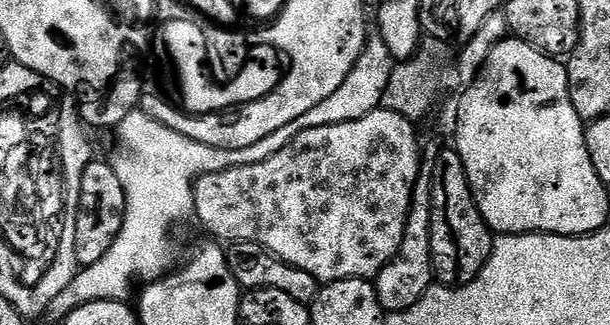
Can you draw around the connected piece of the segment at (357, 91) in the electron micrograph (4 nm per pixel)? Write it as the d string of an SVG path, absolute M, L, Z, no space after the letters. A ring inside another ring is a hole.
M377 35L366 38L360 59L352 67L348 79L324 103L316 103L308 115L300 115L292 123L272 131L272 135L264 135L260 143L252 143L252 147L243 149L221 149L216 143L205 140L193 141L185 137L177 128L169 129L161 120L153 121L143 111L135 111L127 115L116 127L118 141L122 150L112 157L116 175L120 175L120 183L124 183L126 192L126 214L124 227L120 227L120 235L116 235L116 243L108 247L108 255L100 259L100 263L79 268L74 281L78 285L90 285L90 301L124 301L129 302L130 288L134 281L142 283L157 281L165 277L175 268L174 241L170 232L181 221L194 217L194 182L205 173L215 173L231 169L237 165L260 163L280 147L288 147L300 131L312 127L324 127L332 123L344 123L352 119L360 119L373 109L381 106L384 91L388 91L388 79L392 79L392 71L396 62L392 51L388 51L388 43Z

